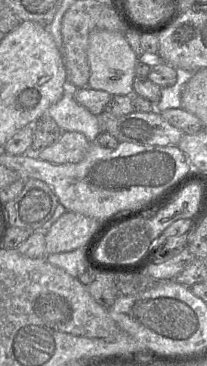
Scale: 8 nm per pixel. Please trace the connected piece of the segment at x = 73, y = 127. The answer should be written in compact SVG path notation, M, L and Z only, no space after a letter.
M67 79L63 87L60 100L51 105L45 113L48 113L63 131L81 132L90 142L95 142L101 132L97 116L75 100L77 88Z

